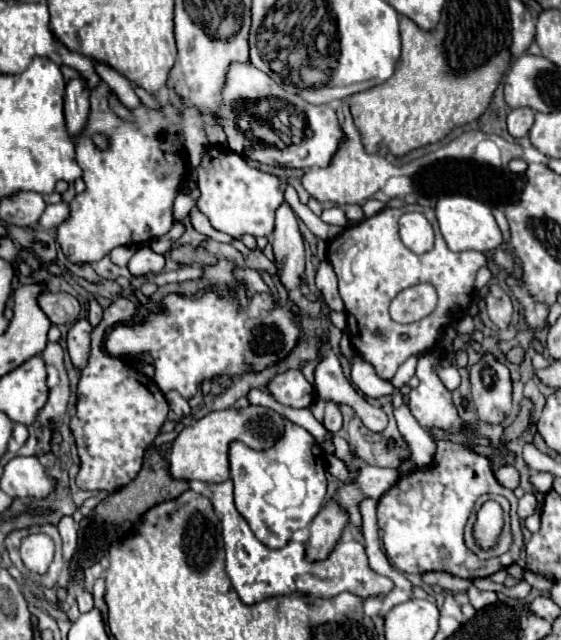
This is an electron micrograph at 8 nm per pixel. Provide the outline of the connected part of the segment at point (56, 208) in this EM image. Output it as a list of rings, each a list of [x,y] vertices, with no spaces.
[[[58,202],[58,204],[52,204],[52,206],[46,206],[42,218],[40,218],[40,226],[42,228],[54,228],[54,226],[60,226],[60,222],[64,222],[64,218],[68,216],[68,204],[64,202]]]

